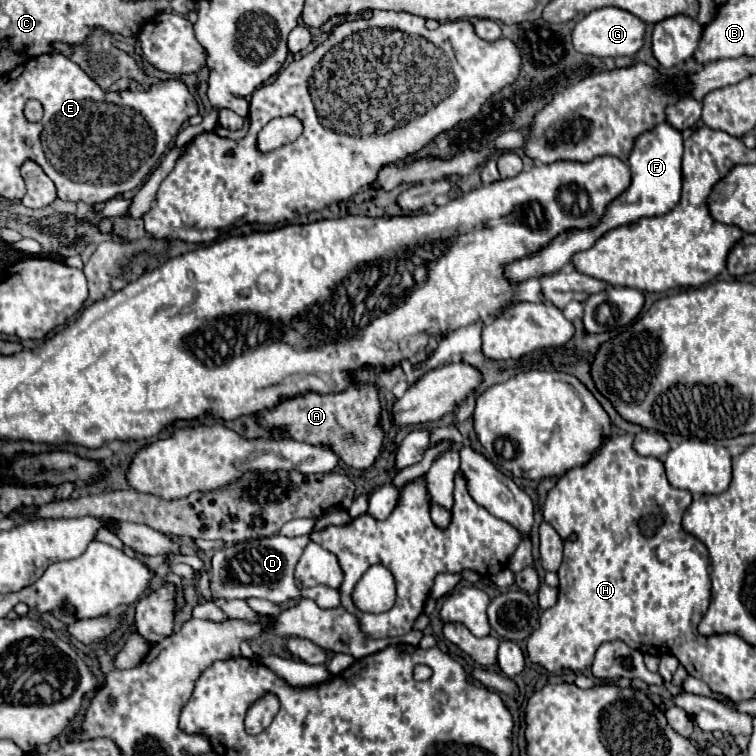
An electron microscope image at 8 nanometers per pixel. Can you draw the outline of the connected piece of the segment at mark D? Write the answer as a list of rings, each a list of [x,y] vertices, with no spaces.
[[[274,534],[260,540],[248,540],[234,546],[226,546],[222,550],[216,550],[210,564],[210,590],[214,598],[264,598],[274,604],[284,604],[288,600],[306,596],[314,600],[320,608],[336,608],[340,606],[340,594],[334,588],[318,586],[318,588],[298,588],[294,578],[296,562],[302,556],[302,550],[308,546],[310,536],[298,536],[298,538],[286,538],[282,534]]]

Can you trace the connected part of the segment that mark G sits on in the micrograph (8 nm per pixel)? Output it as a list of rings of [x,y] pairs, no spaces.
[[[604,6],[604,8],[592,10],[582,20],[576,22],[572,30],[572,42],[576,44],[578,52],[590,54],[590,56],[600,56],[600,58],[634,56],[644,44],[644,22],[626,10]]]

